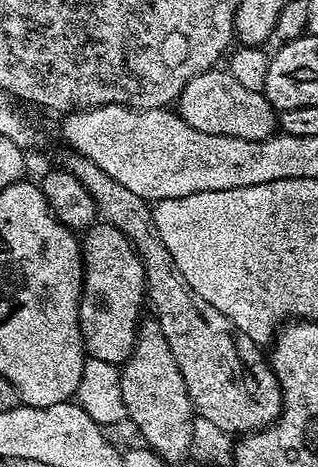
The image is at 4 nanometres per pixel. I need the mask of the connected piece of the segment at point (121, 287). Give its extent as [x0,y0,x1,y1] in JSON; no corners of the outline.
[79,222,147,366]

